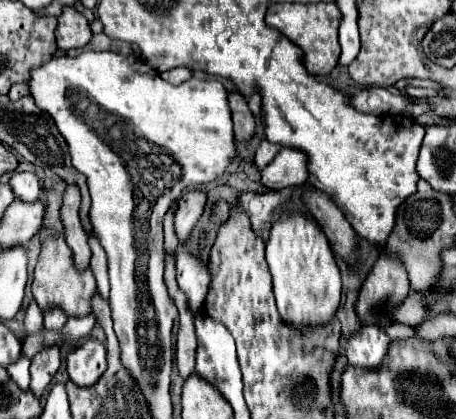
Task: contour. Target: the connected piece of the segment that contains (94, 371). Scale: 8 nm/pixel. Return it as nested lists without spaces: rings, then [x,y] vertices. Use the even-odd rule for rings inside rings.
[[[86,339],[76,351],[68,353],[68,375],[78,387],[92,387],[106,371],[106,347],[96,339]]]

